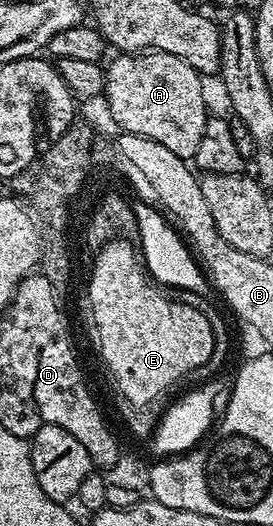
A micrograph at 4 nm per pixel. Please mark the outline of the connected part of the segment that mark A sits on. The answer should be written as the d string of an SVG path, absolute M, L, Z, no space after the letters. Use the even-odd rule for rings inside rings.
M148 50L147 53L121 54L116 57L105 70L104 99L108 101L108 109L115 123L120 126L118 128L123 132L154 139L184 160L195 158L208 118L203 76L185 60L168 52Z

